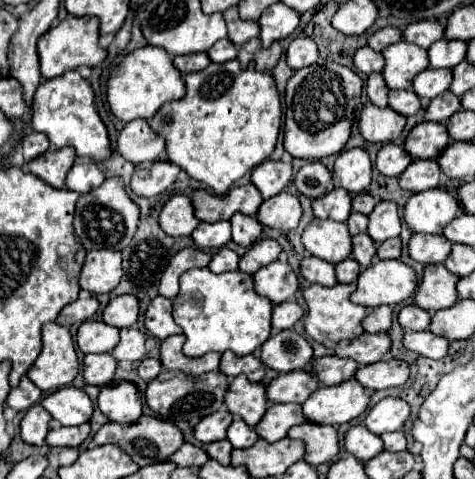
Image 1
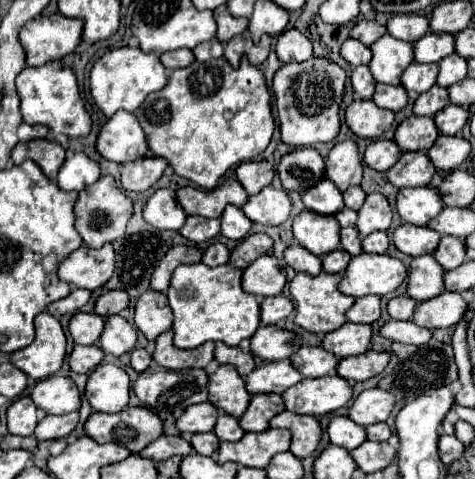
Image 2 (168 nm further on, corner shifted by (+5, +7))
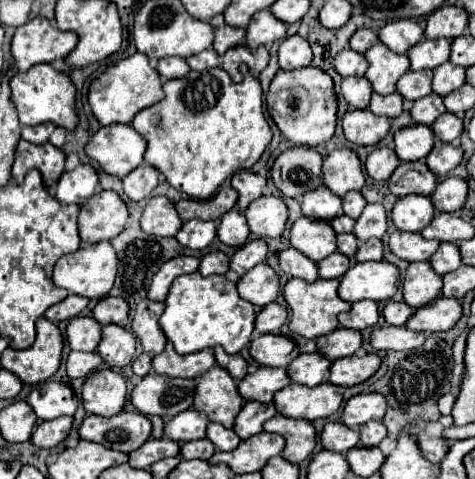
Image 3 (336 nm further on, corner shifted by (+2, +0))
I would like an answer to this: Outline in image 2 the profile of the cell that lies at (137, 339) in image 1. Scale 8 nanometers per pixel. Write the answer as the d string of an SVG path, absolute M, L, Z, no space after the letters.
M108 316L104 334L100 336L100 346L104 340L104 352L122 356L136 348L136 328L122 316Z

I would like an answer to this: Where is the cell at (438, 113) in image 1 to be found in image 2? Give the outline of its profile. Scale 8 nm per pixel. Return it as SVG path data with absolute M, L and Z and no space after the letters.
M432 86L428 92L420 94L414 102L414 114L416 116L434 116L438 110L450 104L448 90L442 86Z

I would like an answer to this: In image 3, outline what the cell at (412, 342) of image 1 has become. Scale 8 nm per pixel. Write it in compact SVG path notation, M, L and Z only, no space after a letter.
M381 327L371 333L371 345L381 351L411 351L425 343L425 333L405 327Z

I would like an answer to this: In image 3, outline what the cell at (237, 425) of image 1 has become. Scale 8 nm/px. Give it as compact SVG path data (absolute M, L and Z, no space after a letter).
M209 423L207 427L207 437L219 451L233 451L241 439L237 439L233 429L225 429L219 423Z

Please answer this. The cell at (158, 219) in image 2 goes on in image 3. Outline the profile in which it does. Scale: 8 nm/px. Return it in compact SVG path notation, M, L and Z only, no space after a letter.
M153 197L141 215L141 229L157 237L173 237L181 229L175 205L167 197Z

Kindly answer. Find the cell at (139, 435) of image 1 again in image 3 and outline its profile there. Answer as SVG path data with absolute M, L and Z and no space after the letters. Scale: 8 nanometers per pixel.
M121 411L113 417L87 415L79 427L79 437L101 443L117 451L135 451L151 435L151 421L141 413Z

